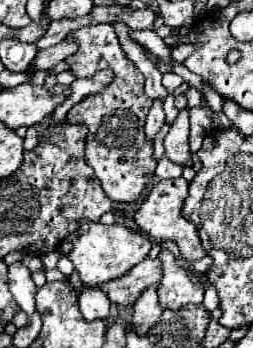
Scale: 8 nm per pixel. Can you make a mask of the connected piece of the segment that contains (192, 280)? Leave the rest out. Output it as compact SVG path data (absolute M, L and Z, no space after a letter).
M160 250L158 260L162 264L162 278L158 282L158 302L166 310L178 310L186 304L200 304L204 296L202 280L182 268L168 250Z

